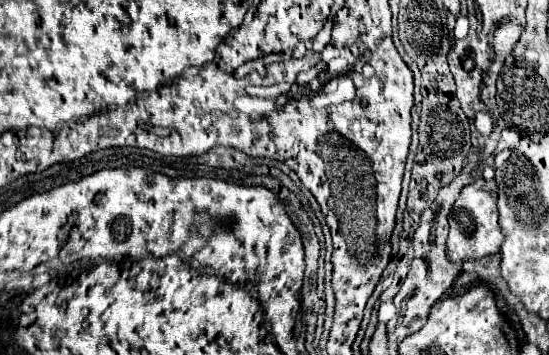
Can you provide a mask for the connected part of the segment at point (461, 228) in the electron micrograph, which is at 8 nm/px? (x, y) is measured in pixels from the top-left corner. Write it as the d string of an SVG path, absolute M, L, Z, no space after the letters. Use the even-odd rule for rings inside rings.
M477 179L461 189L451 213L449 213L449 239L447 255L451 261L481 259L485 255L499 253L503 243L503 233L497 225L497 183Z

